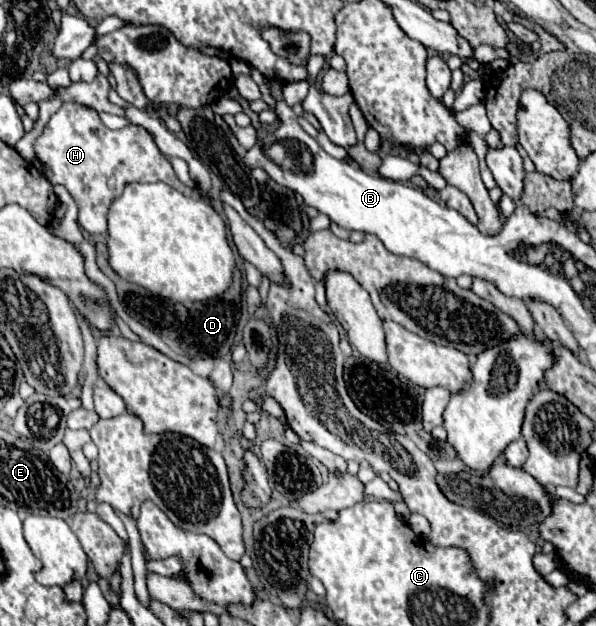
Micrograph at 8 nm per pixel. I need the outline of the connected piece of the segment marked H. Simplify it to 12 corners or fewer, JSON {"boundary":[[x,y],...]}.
{"boundary":[[64,102],[34,150],[106,234],[130,182],[194,194],[142,126],[110,130]]}

